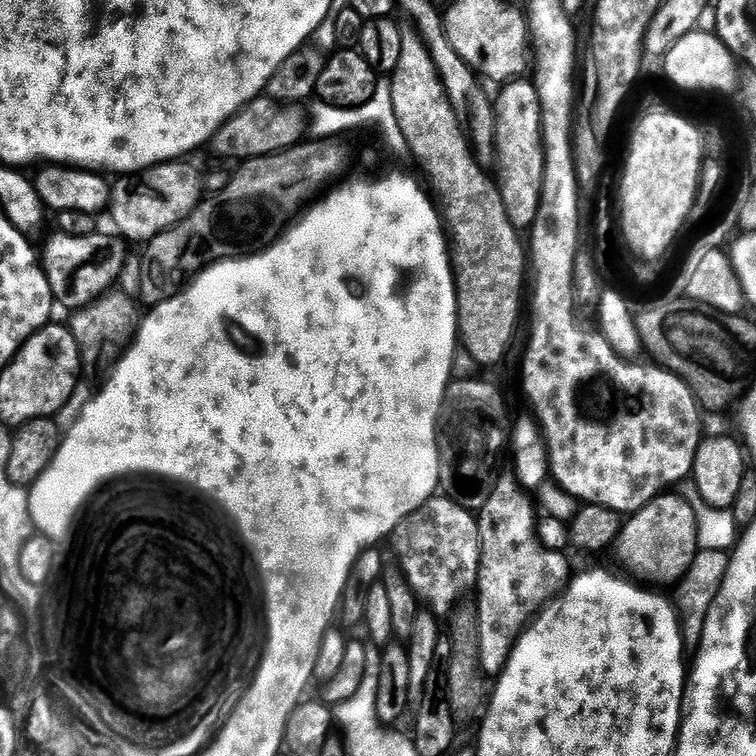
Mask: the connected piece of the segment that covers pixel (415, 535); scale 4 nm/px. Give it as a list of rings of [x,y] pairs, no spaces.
[[[444,494],[425,502],[403,525],[404,576],[436,614],[448,614],[480,579],[480,525],[469,509]]]

